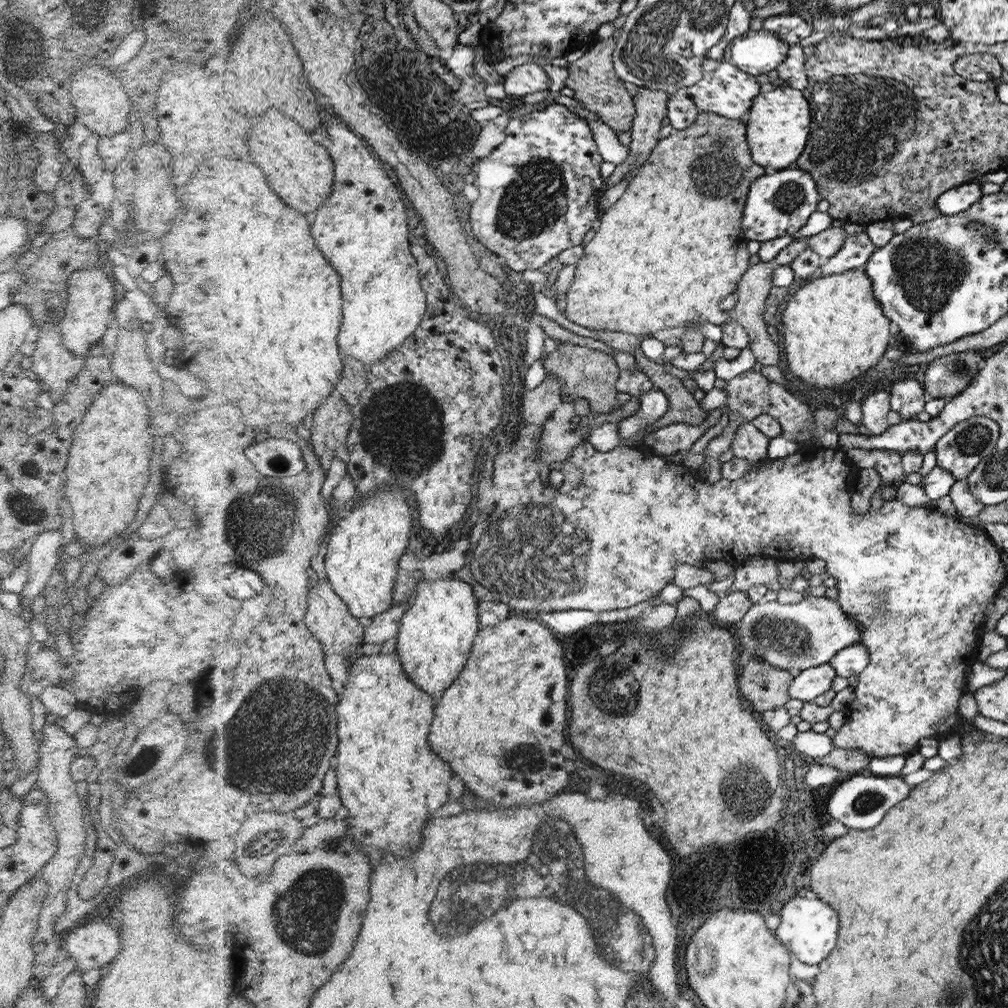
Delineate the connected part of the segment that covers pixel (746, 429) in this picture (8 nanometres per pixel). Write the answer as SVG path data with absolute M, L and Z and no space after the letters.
M746 423L736 428L731 449L734 456L744 458L748 462L746 469L752 470L760 464L760 460L768 460L769 442L770 439L752 423Z

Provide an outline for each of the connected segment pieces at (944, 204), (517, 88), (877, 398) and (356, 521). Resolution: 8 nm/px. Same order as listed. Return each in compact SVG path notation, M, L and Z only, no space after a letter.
M979 182L962 184L960 187L952 188L938 196L936 209L942 211L944 216L955 215L968 210L982 196L984 194Z
M536 62L516 66L503 81L506 94L521 97L546 90L551 85L548 74Z
M888 389L876 390L870 397L861 404L862 423L873 435L878 436L890 428L886 422L885 415L891 410L891 395Z
M388 488L364 497L358 508L342 513L342 520L333 530L325 567L336 592L343 596L357 618L376 618L394 604L394 590L400 560L408 552L414 534L414 506L402 490Z

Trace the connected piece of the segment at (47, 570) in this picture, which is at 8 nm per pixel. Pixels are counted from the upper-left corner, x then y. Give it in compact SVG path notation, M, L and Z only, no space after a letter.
M60 529L48 530L36 537L29 554L28 580L20 592L22 606L31 606L34 599L42 594L46 583L58 563L58 549L62 546Z

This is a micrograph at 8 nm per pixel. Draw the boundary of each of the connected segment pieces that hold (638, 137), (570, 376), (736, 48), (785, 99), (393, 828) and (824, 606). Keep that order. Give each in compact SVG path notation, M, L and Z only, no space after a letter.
M640 87L636 94L636 118L632 123L630 155L608 177L607 186L612 187L624 179L627 172L638 170L648 160L648 156L655 151L660 139L656 132L660 132L662 120L667 116L667 104L670 96L666 91Z
M560 342L557 349L543 360L546 377L552 375L562 380L562 395L570 394L573 398L585 398L593 415L616 411L618 407L616 381L619 379L619 368L610 353L588 347Z
M749 30L734 38L724 50L724 60L739 70L758 75L777 70L788 57L789 45L768 30Z
M783 85L756 96L746 121L747 141L753 160L776 170L796 164L807 148L812 122L811 103L800 90Z
M398 650L356 659L350 668L343 698L339 704L342 742L337 763L340 764L337 770L340 774L337 776L338 789L349 812L346 819L350 821L350 835L356 839L360 849L368 850L368 854L376 848L394 854L408 854L422 844L424 826L432 818L432 812L440 810L450 800L452 764L440 754L434 754L430 746L436 700L408 677L404 659Z
M813 595L798 604L759 600L742 621L732 626L732 635L740 641L740 652L746 650L752 657L786 669L792 678L807 668L828 663L843 648L860 643L864 632L859 622L844 613L837 600Z

